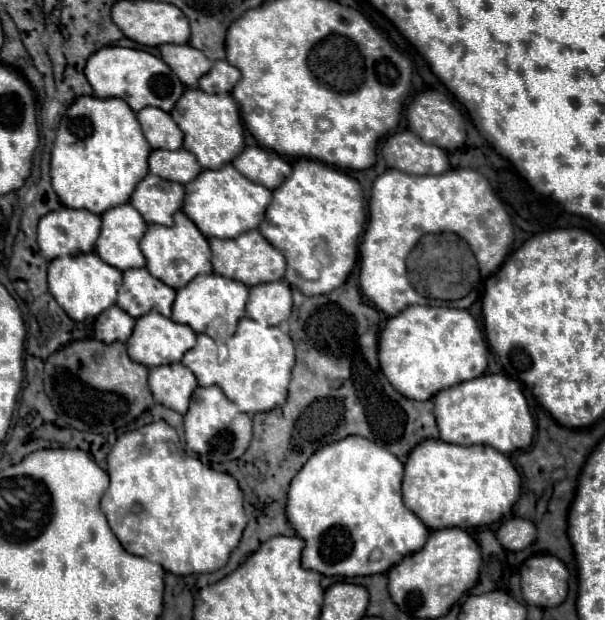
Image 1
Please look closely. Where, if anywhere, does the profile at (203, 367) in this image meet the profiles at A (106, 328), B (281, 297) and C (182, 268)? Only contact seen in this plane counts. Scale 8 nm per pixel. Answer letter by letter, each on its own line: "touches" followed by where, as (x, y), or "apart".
A: apart
B: touches (264, 321)
C: apart

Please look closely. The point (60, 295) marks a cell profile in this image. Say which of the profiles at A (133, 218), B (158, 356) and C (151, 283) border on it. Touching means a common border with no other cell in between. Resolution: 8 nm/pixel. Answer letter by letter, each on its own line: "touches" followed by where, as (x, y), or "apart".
A: touches (106, 262)
B: apart
C: touches (119, 287)

